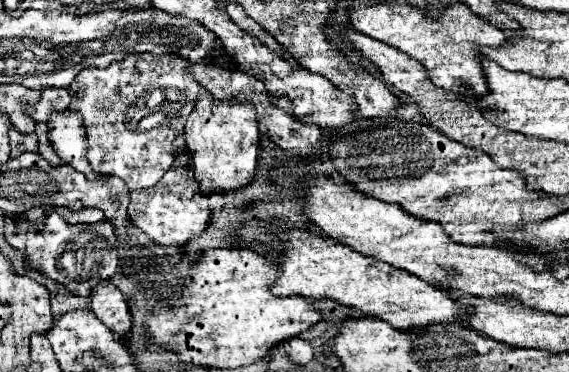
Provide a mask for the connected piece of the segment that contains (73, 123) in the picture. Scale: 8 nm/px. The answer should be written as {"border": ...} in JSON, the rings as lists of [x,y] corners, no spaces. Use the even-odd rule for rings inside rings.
{"border":[[[55,112],[49,118],[49,138],[51,144],[57,152],[57,156],[85,174],[91,180],[107,180],[107,174],[97,174],[91,164],[87,162],[87,142],[85,126],[79,114],[69,114],[69,112]]]}

